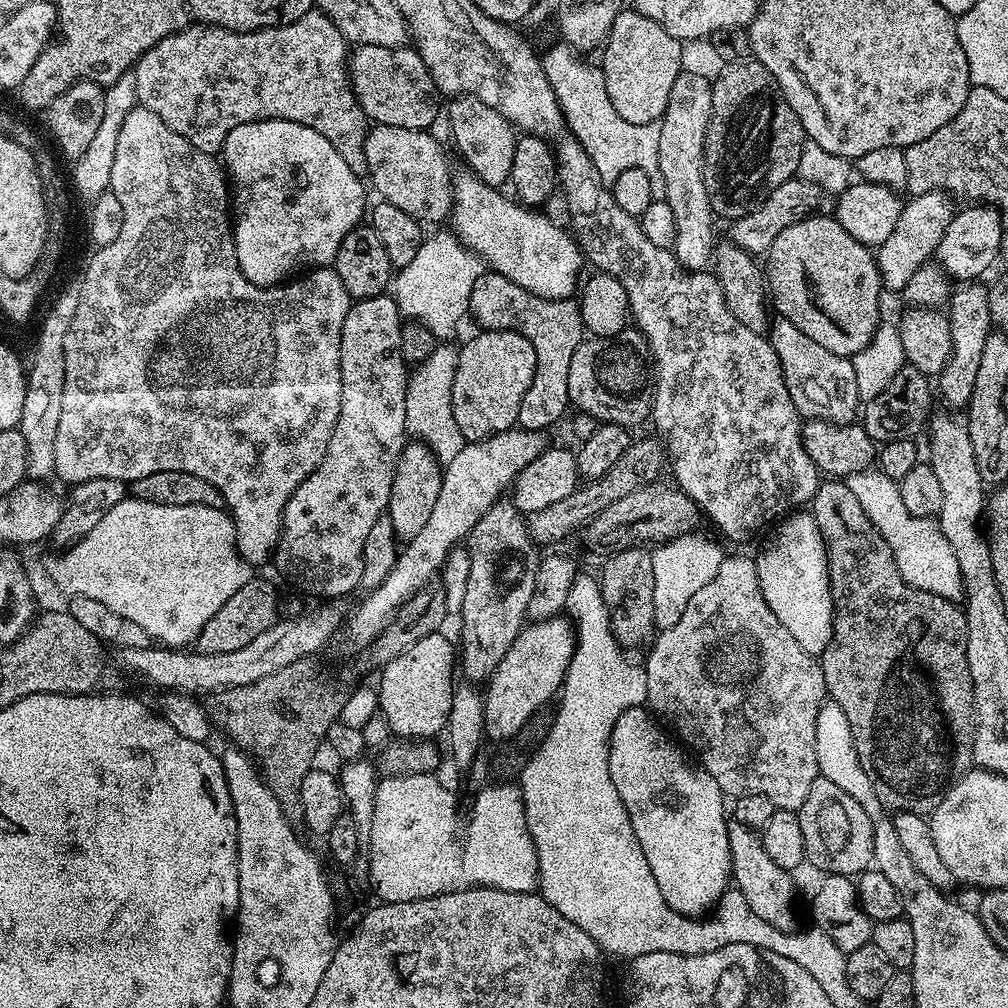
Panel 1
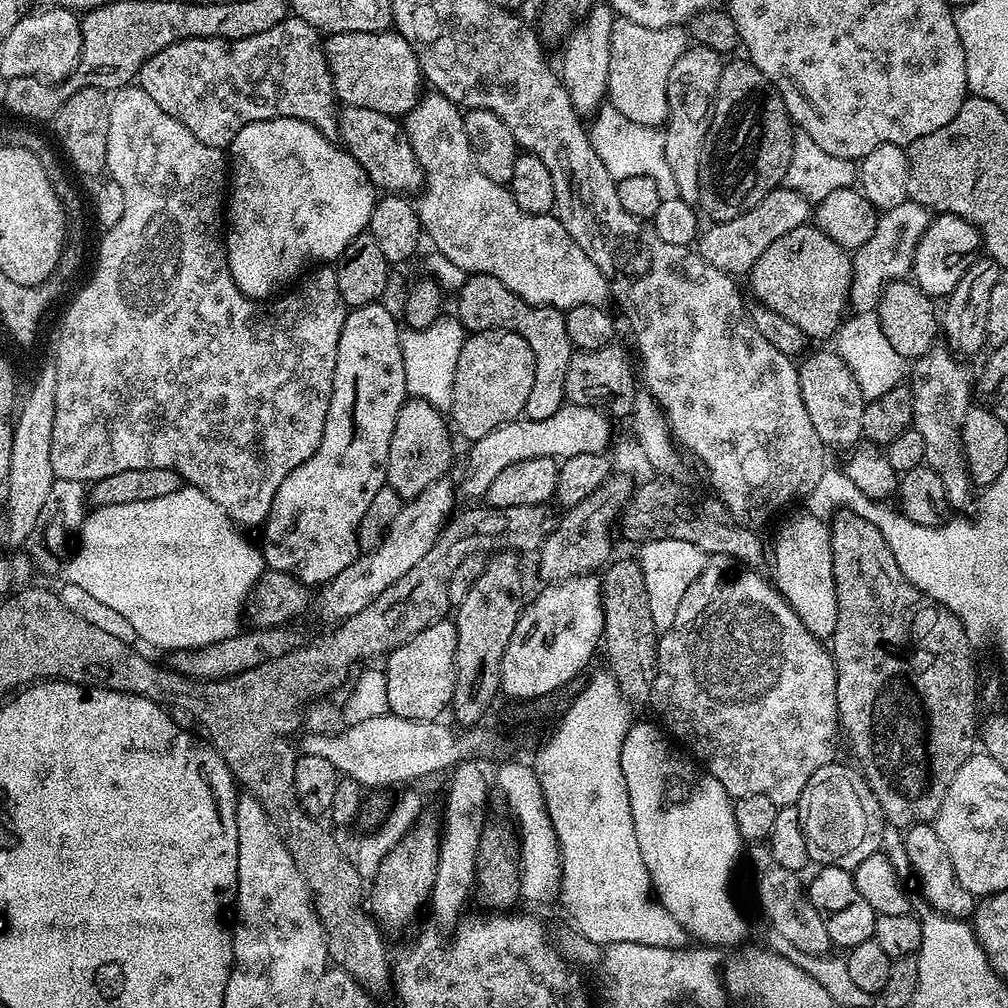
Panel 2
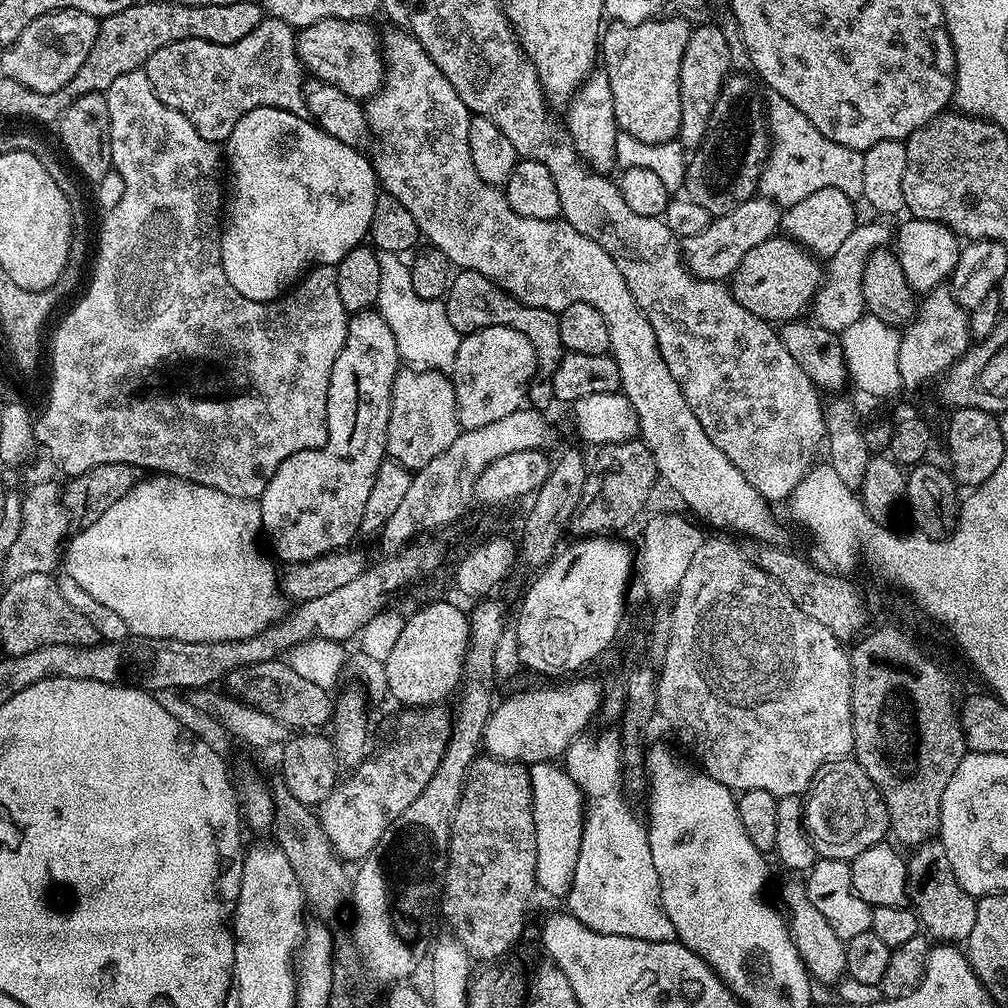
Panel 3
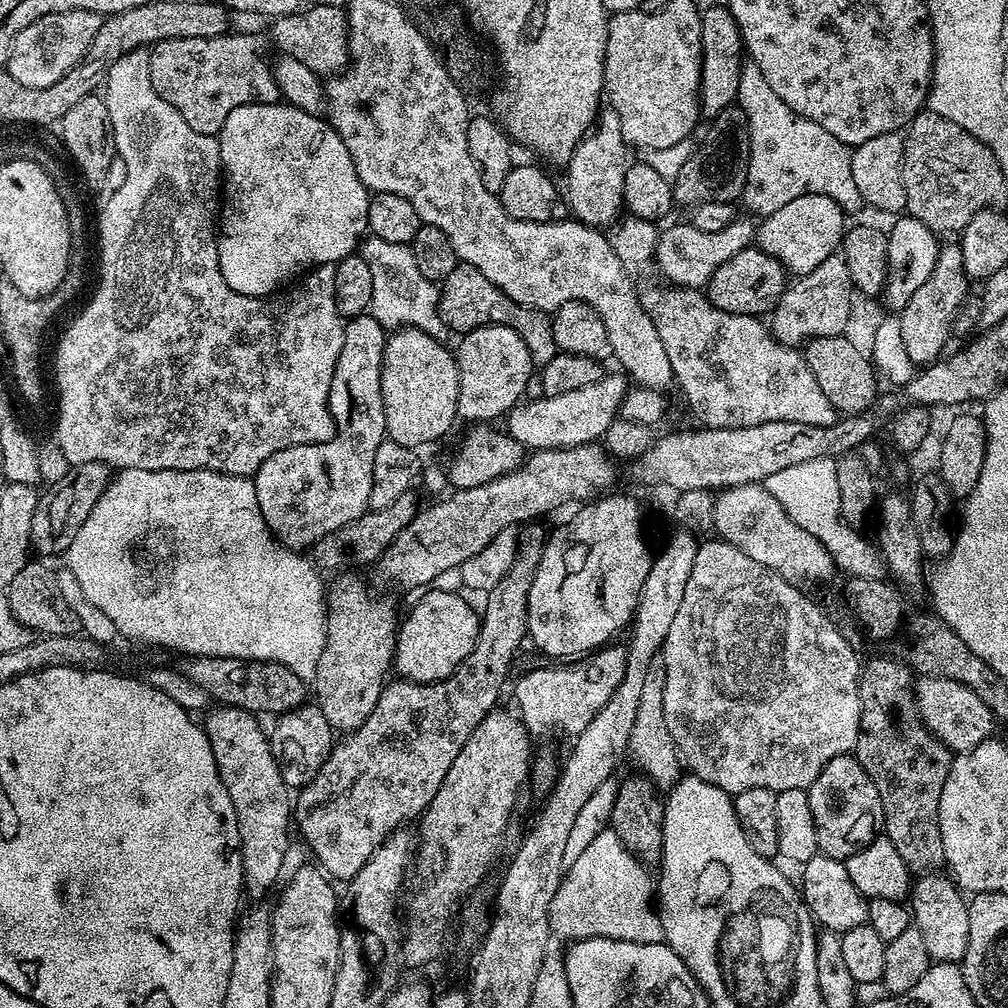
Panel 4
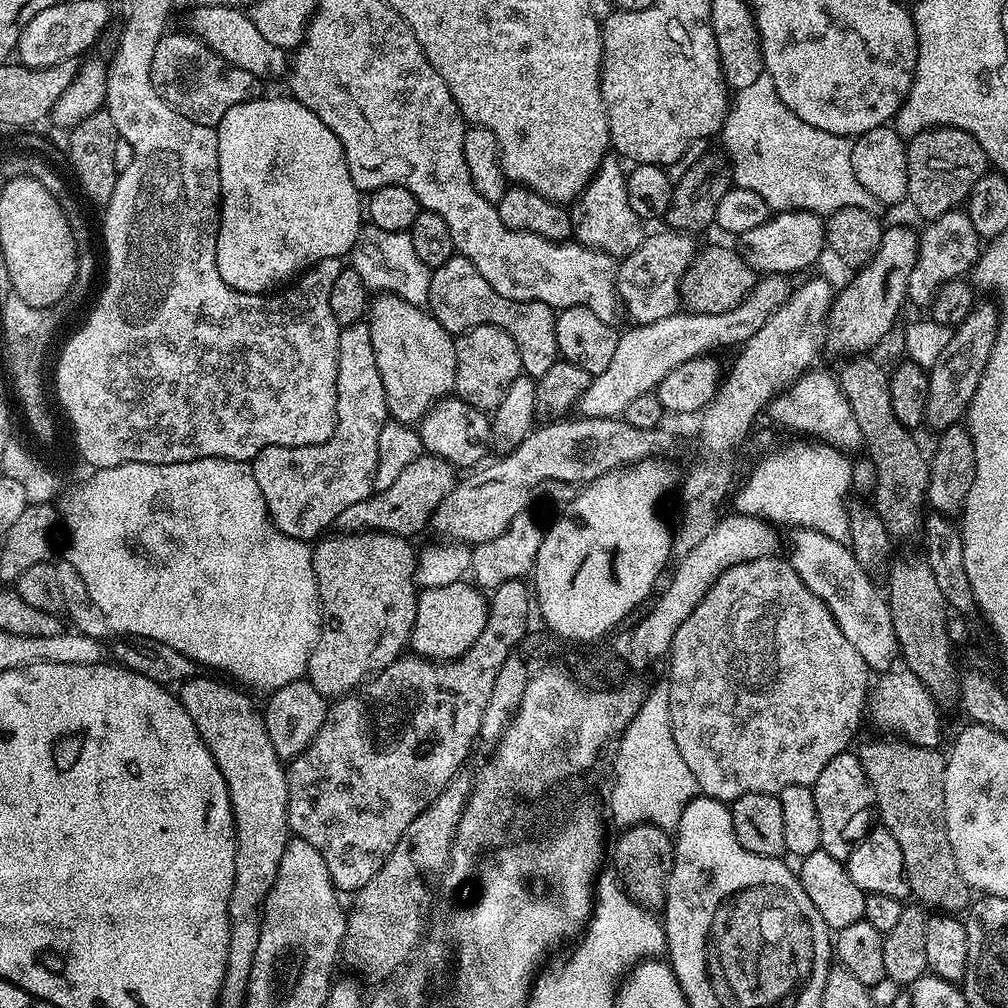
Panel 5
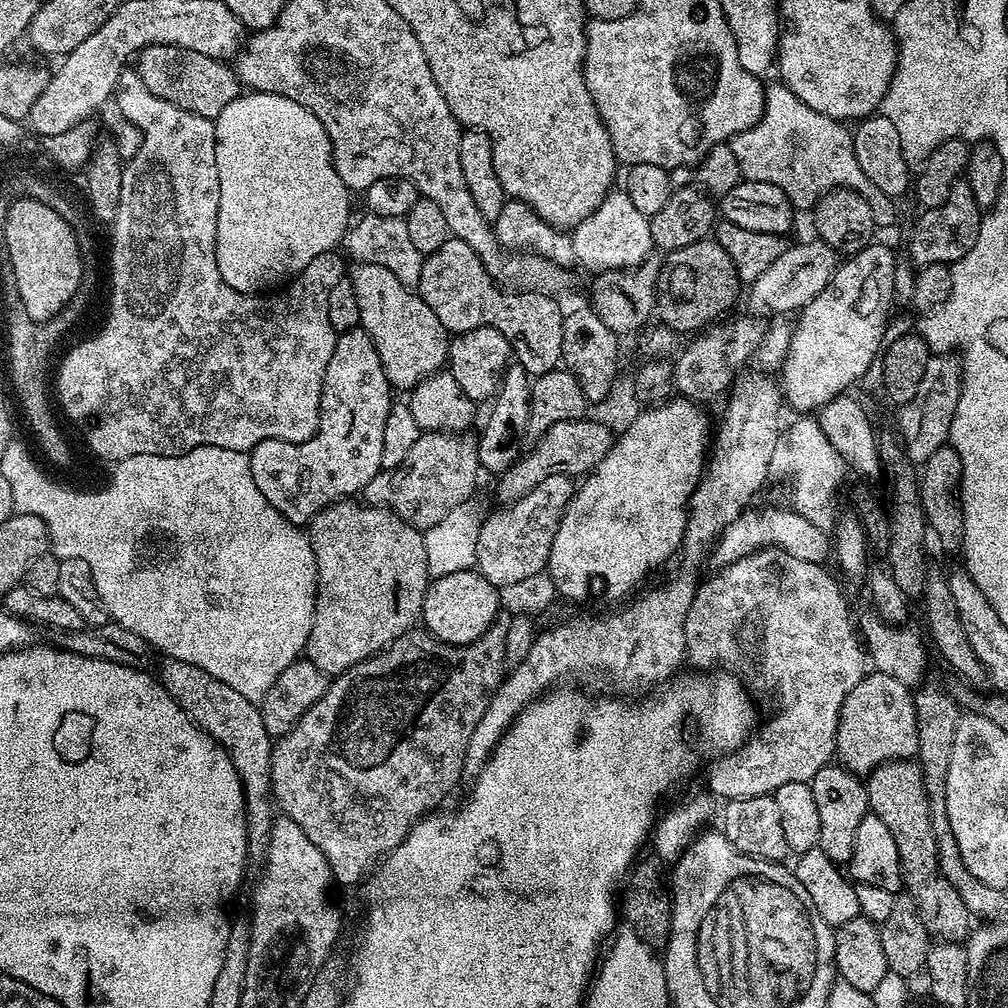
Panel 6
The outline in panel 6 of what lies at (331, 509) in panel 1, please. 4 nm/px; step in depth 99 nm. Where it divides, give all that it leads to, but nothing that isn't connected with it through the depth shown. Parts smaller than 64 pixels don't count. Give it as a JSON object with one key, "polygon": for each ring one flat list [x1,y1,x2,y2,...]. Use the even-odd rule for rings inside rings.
{"polygon":[[363,330,339,333,334,346,334,354,330,354,330,366,326,366,326,374,322,382,318,430,306,442,295,444,285,440,267,440,266,442,258,442,258,446,252,448,248,461,250,462,250,470,254,474,254,486,258,486,258,490,262,490,262,498,266,498,266,502,270,502,270,506,274,506,274,510,278,510,278,514,282,514,291,524,304,526,311,522,322,509,329,508,336,501,346,500,363,493,365,486,370,482,370,478,374,478,382,470,380,466,382,462,382,430,386,430,386,414,392,409,394,403,392,395,394,395,394,389,386,378,384,367,378,358,378,350,374,350,372,339]]}

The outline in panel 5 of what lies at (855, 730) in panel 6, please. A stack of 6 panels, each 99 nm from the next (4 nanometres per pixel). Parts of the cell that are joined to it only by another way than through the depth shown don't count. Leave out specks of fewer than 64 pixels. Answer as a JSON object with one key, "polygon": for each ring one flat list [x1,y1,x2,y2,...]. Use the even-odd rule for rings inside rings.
{"polygon":[[896,666,883,673,877,680,880,681,877,684,875,681,866,701,867,719,872,719,881,728,881,733,909,740,911,744,923,748,939,749,941,705,930,694,930,690,926,690,918,674,903,666]]}

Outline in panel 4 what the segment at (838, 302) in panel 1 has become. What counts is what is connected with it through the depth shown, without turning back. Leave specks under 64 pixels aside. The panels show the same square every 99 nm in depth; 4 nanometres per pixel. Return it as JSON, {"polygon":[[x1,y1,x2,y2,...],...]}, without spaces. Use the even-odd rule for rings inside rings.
{"polygon":[[758,247,747,248,730,262,722,262,718,270,708,280,706,295,718,310,726,310,730,314,742,314,743,316,759,316,771,313,778,301,782,298,786,289,786,269,778,262,778,258,770,258]]}

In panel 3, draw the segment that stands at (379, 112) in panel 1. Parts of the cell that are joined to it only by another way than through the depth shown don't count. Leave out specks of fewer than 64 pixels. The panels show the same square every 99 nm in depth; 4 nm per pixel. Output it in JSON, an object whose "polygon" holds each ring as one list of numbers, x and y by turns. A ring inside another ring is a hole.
{"polygon":[[326,18,296,32,296,53,300,63,315,79,338,86,350,98,361,102,380,88,384,79,382,42,371,23,362,20]]}

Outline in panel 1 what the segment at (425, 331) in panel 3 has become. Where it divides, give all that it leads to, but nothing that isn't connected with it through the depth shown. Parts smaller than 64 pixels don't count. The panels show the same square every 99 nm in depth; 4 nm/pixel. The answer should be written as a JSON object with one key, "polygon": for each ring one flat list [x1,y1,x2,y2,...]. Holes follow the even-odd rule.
{"polygon":[[441,343,431,352,421,364,415,365,414,371,408,377,406,390,406,426,407,435,417,441,427,444,428,449,441,462,457,457,458,450,462,450,466,443,462,430,458,430,458,422,454,422,452,413,452,391,454,390,454,370,458,366,458,351,451,348,451,343]]}

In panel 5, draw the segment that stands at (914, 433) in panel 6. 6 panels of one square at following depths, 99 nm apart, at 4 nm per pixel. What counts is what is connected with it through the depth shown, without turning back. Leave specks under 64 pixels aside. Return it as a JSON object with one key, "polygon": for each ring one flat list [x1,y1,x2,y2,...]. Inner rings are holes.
{"polygon":[[995,303,973,307,972,312,955,329,954,335,928,372,928,401,924,419,927,427,943,430,965,419,970,402,978,390,978,382,986,370,986,362,996,341,1000,314]]}

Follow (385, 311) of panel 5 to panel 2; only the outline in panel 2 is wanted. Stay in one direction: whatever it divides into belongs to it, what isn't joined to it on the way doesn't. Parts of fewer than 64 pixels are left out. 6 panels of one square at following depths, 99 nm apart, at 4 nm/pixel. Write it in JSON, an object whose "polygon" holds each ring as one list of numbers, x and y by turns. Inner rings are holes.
{"polygon":[[405,400,398,422,394,422,394,438,390,438,387,482,387,487,395,490,401,501,413,500,447,473,444,471,452,464,451,435,449,421,441,409,430,406,425,400]]}

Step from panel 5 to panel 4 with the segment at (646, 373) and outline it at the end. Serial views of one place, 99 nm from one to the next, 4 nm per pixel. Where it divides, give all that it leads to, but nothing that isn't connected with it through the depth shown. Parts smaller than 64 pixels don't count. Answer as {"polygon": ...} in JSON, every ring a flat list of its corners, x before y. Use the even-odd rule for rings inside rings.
{"polygon":[[604,374,598,382,590,382,590,386,581,386,579,390,557,396,541,395,540,400,529,399,517,404,506,417,507,435,513,436,526,450,573,448,599,441,621,415,624,397,630,391,629,381,620,376]]}

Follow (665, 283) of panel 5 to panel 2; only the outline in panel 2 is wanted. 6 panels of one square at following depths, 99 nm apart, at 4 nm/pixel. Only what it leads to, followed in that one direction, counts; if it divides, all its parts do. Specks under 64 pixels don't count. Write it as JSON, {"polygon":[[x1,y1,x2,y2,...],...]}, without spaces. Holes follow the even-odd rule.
{"polygon":[[781,186,776,188,758,206,746,210,746,214,738,214,738,218,709,223,708,229,698,236,698,251,710,266,718,266,718,270,729,274,736,272,751,273,754,262,762,258,762,254,782,234,790,234,790,230,798,230,798,226,809,223,813,215,813,205,805,196,795,192,793,188]]}

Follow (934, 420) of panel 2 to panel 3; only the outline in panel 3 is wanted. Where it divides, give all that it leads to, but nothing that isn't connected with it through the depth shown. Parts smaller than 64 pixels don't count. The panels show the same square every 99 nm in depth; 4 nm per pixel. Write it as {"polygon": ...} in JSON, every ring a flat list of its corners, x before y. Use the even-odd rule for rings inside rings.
{"polygon":[[937,286,919,301,916,315,903,329,898,346,898,371,905,389,939,381,970,347,969,313,952,297,948,286]]}

